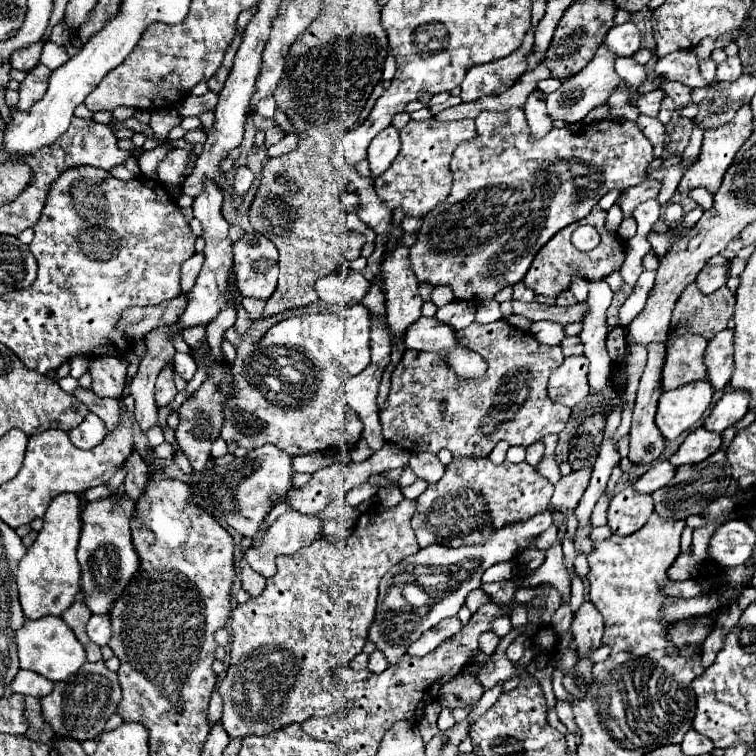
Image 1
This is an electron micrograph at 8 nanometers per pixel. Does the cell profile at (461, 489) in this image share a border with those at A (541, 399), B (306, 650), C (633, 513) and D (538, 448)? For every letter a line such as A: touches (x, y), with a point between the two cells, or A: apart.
A: touches (472, 456)
B: touches (411, 525)
C: apart
D: touches (529, 463)

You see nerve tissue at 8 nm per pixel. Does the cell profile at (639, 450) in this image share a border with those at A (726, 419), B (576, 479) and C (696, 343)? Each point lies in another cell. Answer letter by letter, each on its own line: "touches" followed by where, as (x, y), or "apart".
A: apart
B: apart
C: touches (661, 368)

